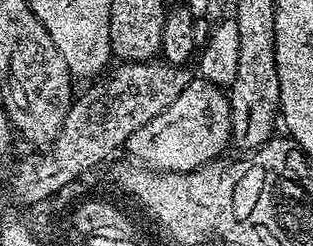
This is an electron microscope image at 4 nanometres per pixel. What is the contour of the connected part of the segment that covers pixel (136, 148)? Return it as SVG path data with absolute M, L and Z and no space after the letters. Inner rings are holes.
M201 77L191 78L190 84L148 125L136 129L125 145L135 164L152 171L195 171L206 163L215 162L218 154L232 143L232 113L230 97L223 88Z

